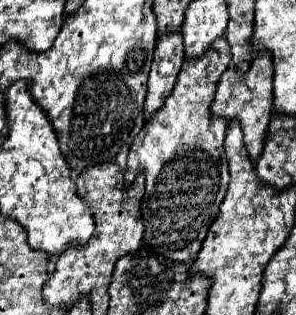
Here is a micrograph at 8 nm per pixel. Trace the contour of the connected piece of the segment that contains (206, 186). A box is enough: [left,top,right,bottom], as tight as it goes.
[125,36,231,260]

